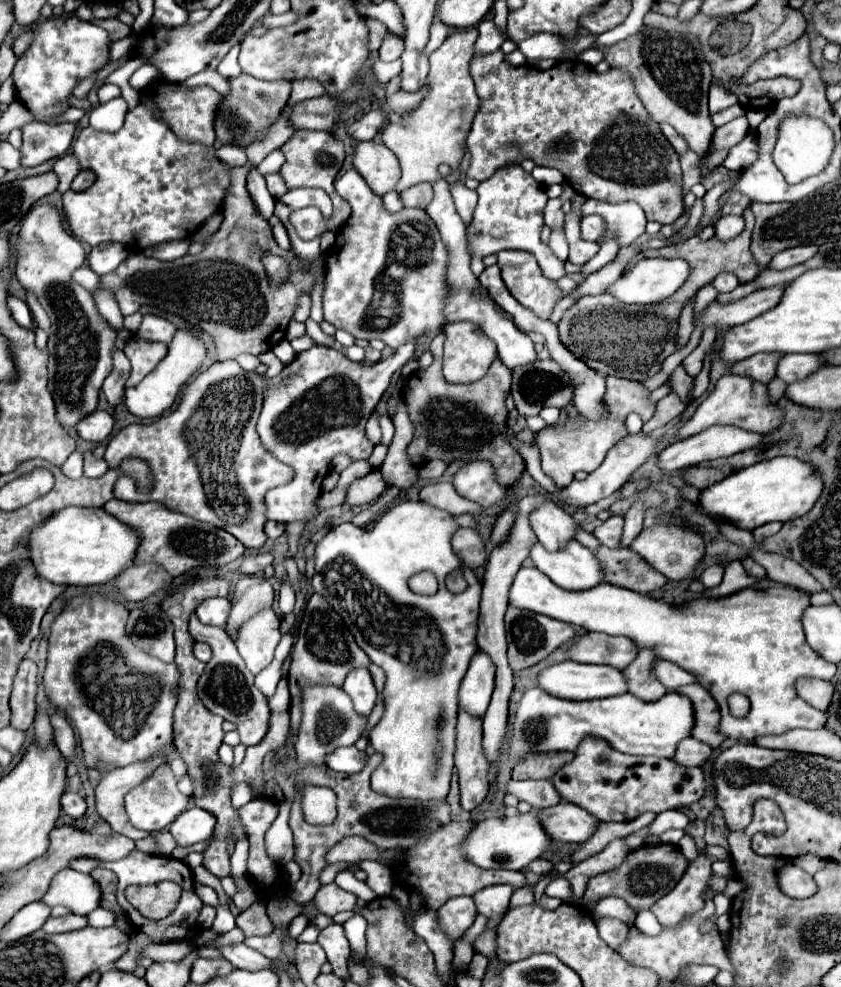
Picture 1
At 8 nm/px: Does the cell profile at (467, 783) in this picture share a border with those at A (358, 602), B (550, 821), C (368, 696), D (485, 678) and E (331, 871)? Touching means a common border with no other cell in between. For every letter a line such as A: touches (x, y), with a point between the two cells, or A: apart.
A: touches (455, 739)
B: apart
C: apart
D: touches (470, 714)
E: apart

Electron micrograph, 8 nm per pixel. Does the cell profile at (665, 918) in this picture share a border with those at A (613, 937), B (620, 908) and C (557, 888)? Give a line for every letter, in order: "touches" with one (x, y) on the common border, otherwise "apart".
A: apart
B: apart
C: apart

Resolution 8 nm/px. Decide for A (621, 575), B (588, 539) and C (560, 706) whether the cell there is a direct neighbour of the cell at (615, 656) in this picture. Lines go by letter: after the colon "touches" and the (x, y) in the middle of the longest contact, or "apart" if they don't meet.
A: apart
B: apart
C: apart

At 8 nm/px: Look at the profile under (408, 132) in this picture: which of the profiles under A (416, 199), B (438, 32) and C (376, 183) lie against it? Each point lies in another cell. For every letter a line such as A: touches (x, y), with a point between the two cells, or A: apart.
A: touches (414, 184)
B: touches (440, 44)
C: touches (396, 159)

